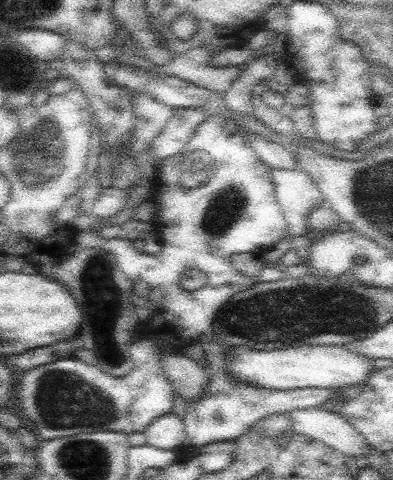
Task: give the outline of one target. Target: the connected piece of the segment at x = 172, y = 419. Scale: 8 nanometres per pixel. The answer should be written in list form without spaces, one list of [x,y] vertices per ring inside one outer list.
[[[173,406],[173,410],[168,412],[165,416],[160,416],[157,420],[154,420],[150,426],[146,427],[146,431],[142,434],[144,438],[140,440],[146,440],[150,446],[156,446],[156,448],[176,448],[183,445],[186,439],[185,425],[182,420],[182,416],[178,416],[178,410],[176,406]]]

